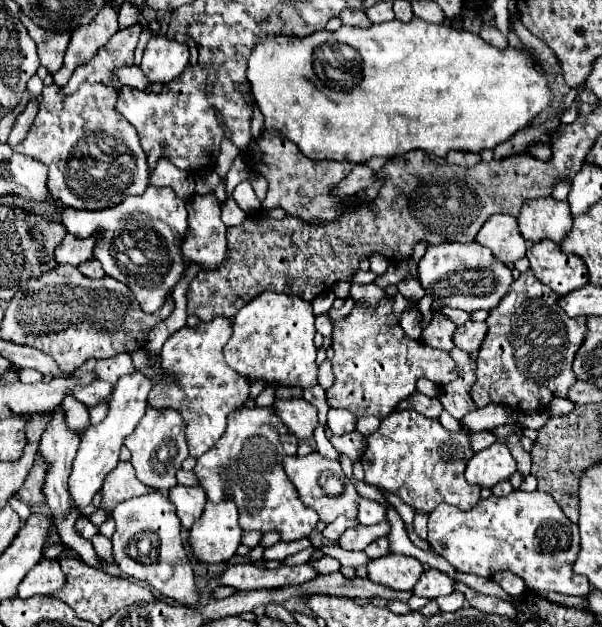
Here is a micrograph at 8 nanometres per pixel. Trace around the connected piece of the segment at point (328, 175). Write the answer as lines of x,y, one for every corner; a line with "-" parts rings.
263,132
259,138
253,138
245,156
249,166
261,176
265,176
269,182
267,198
263,200
263,206
267,210
283,208
287,214
315,224
335,220
345,212
345,208
341,208
341,200
329,200
329,188
341,182
351,172
353,166
349,162
311,160
303,156
303,152
293,142
287,142
285,138
273,136
269,132

